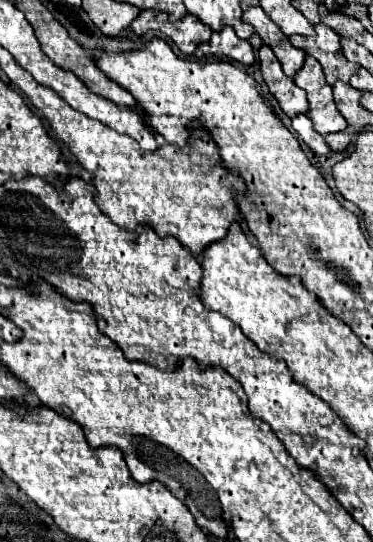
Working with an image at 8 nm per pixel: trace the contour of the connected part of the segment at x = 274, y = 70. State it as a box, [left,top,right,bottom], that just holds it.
[260,45,308,117]

